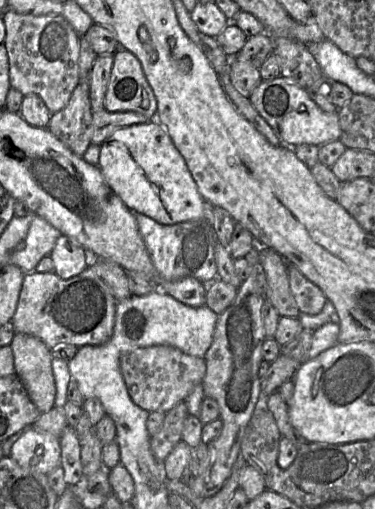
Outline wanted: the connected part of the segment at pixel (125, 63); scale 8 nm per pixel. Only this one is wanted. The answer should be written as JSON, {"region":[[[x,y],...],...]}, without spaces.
{"region":[[[118,49],[114,54],[104,107],[108,112],[138,112],[155,119],[157,100],[143,72],[141,63],[131,52]]]}

